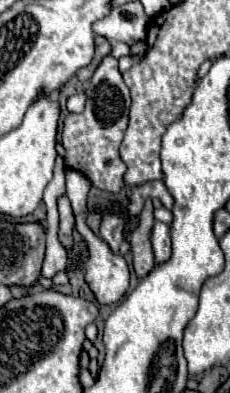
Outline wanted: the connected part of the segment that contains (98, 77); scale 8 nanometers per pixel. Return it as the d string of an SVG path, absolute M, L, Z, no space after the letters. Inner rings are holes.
M106 56L102 64L96 68L92 80L86 84L86 108L80 114L68 114L64 118L62 128L62 144L64 144L64 160L66 168L82 172L92 186L106 192L120 192L124 188L124 172L126 164L120 158L120 142L124 130L128 126L128 110L130 110L130 90L126 88L122 74L118 70L118 60Z

